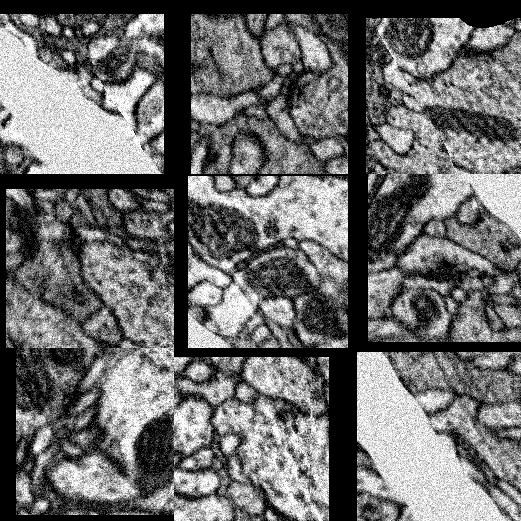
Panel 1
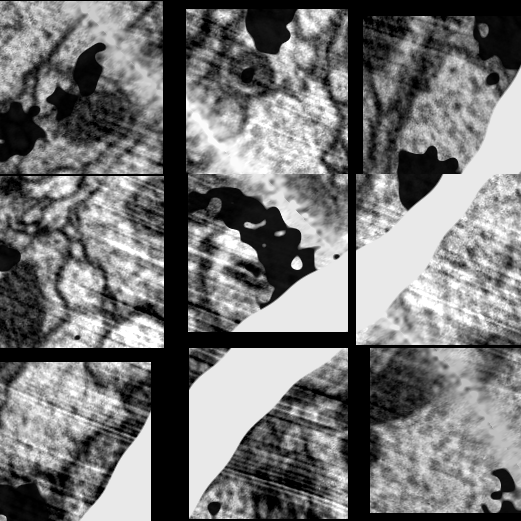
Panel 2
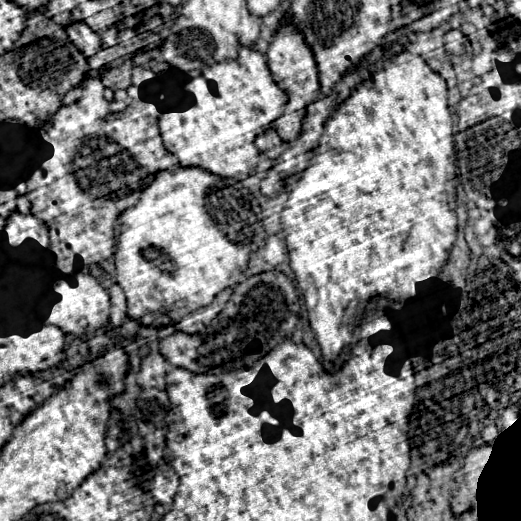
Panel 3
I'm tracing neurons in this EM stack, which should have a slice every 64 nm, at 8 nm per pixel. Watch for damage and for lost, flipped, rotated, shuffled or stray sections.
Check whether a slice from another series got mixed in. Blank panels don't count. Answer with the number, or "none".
1

